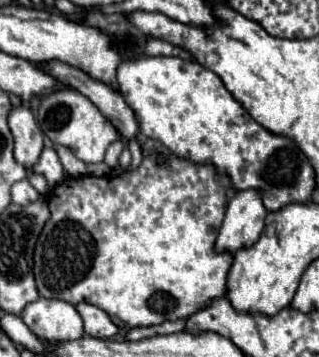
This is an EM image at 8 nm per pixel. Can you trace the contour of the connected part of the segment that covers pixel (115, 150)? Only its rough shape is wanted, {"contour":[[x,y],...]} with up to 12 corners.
{"contour":[[118,140],[106,150],[106,162],[110,168],[118,164],[124,144]]}

